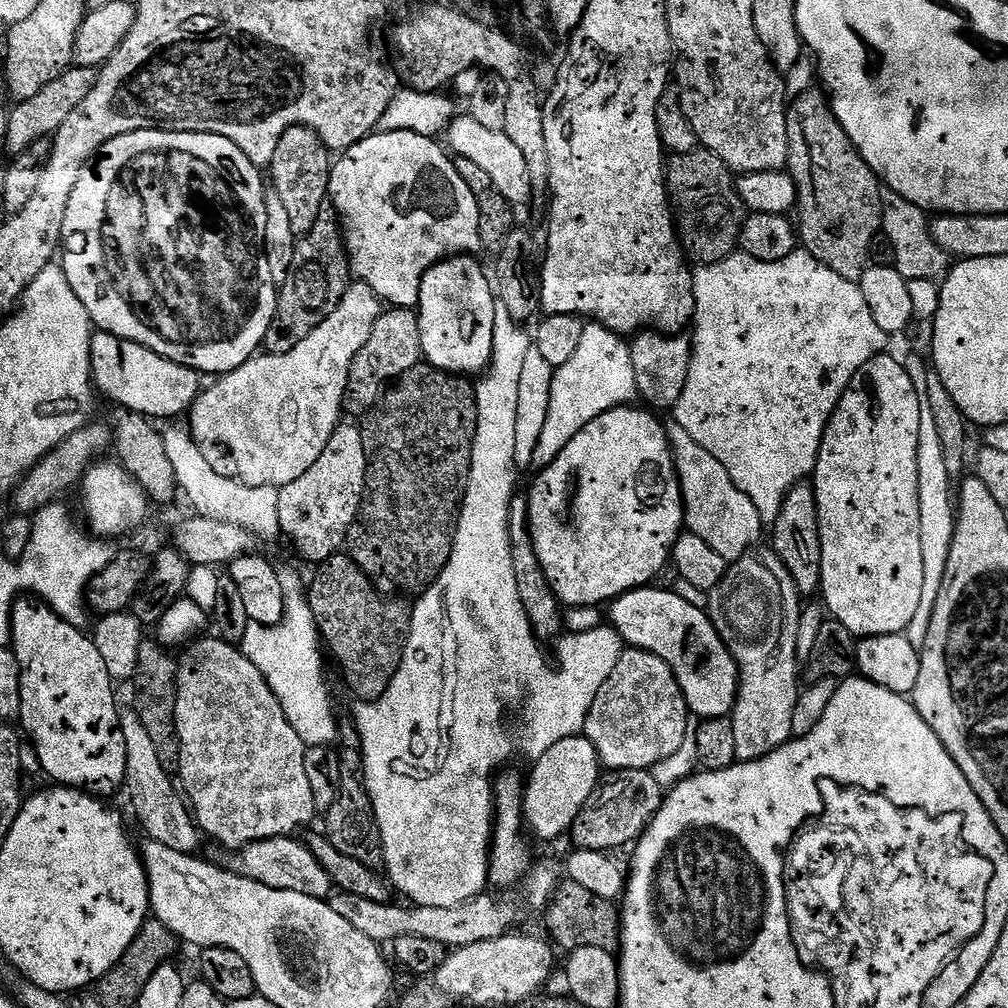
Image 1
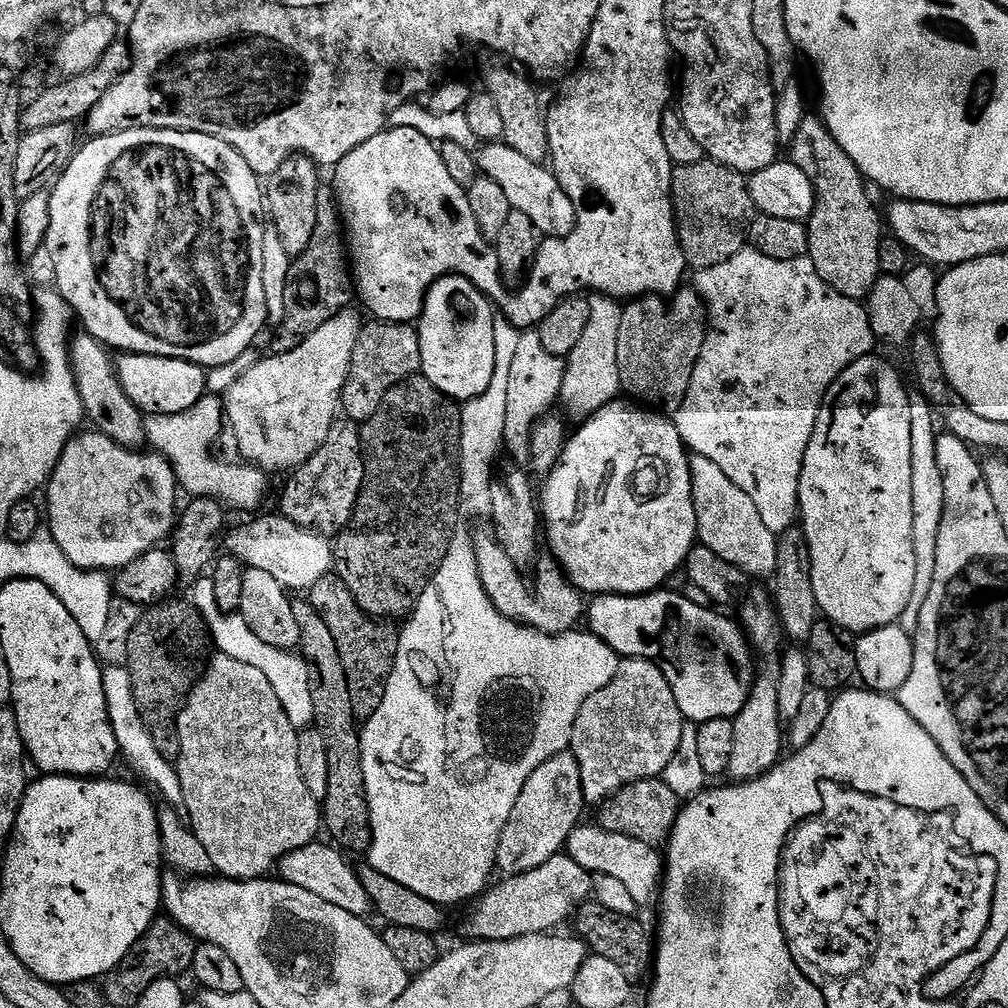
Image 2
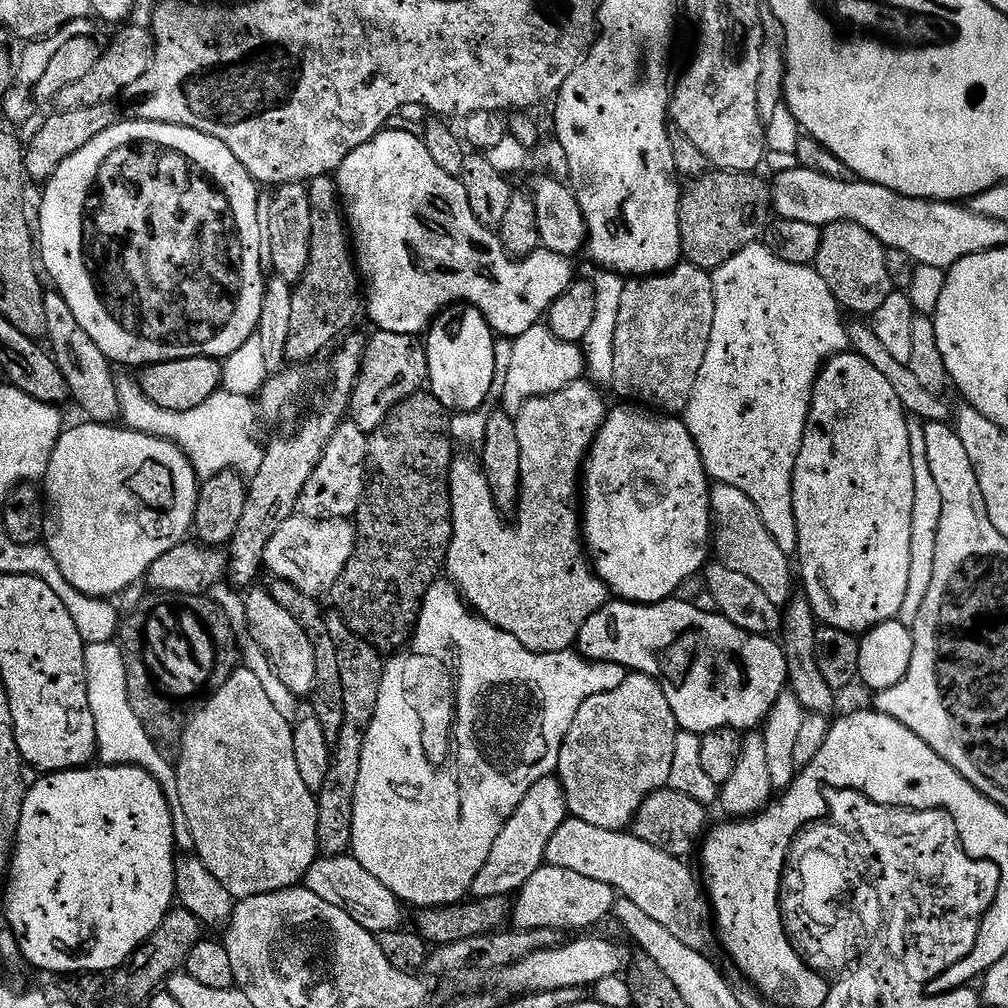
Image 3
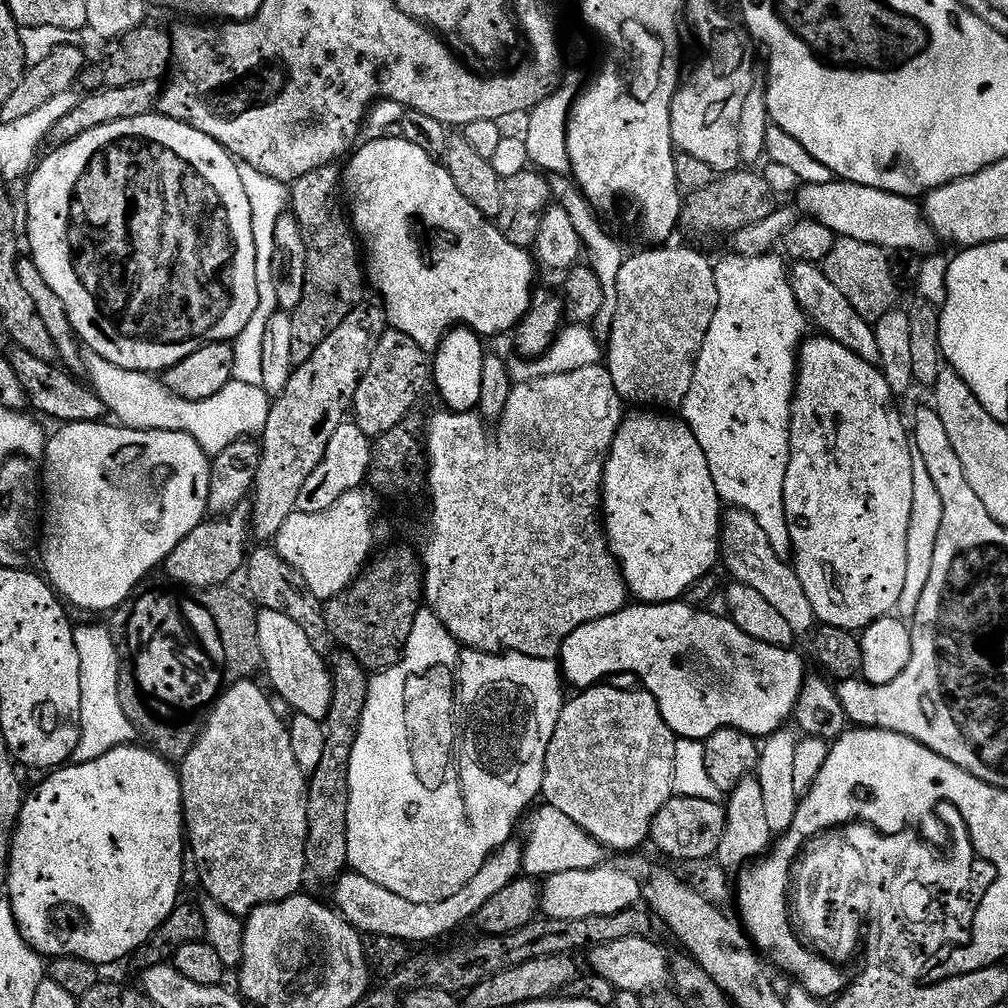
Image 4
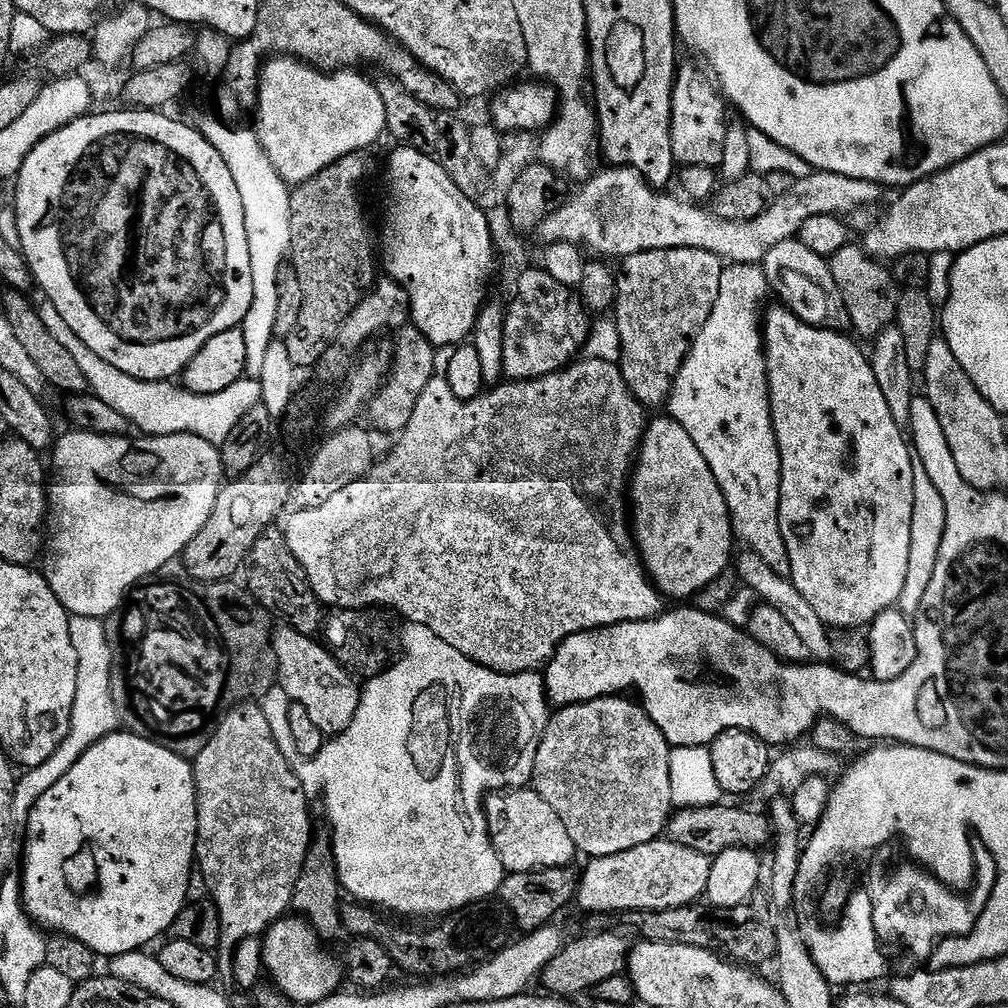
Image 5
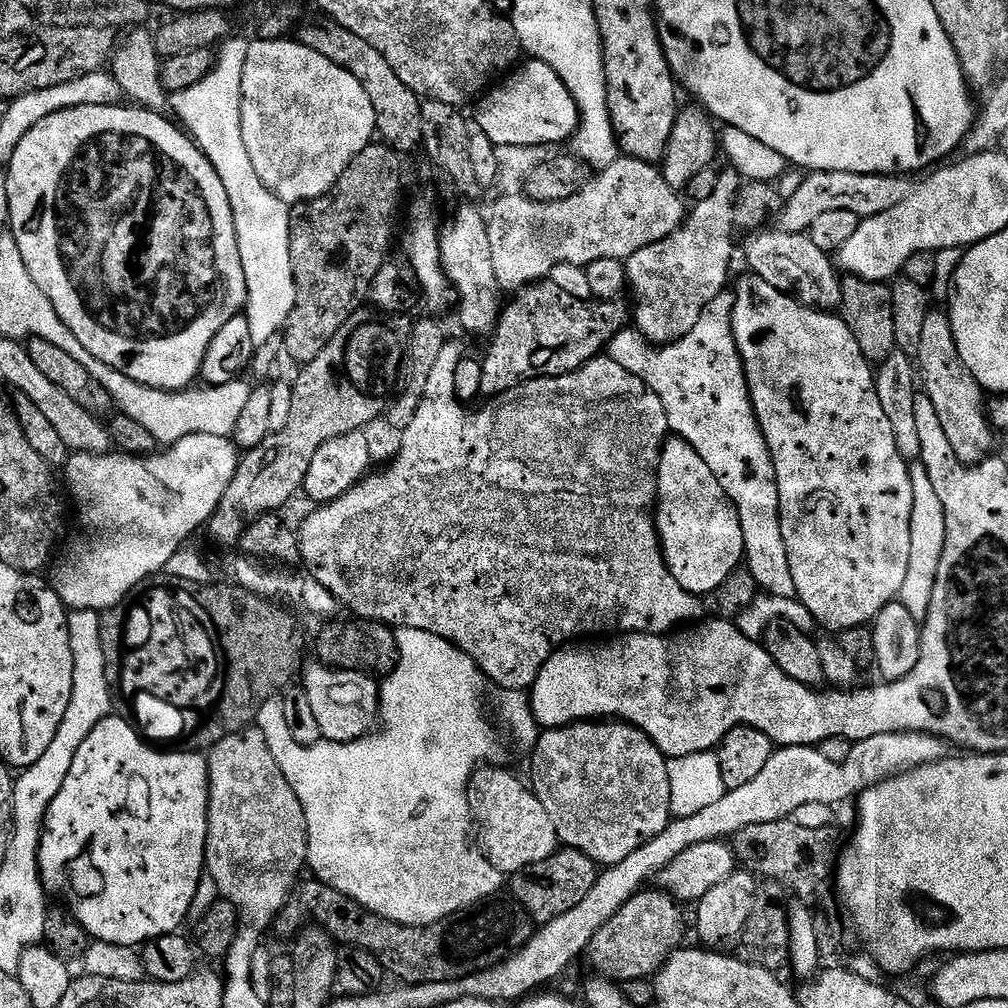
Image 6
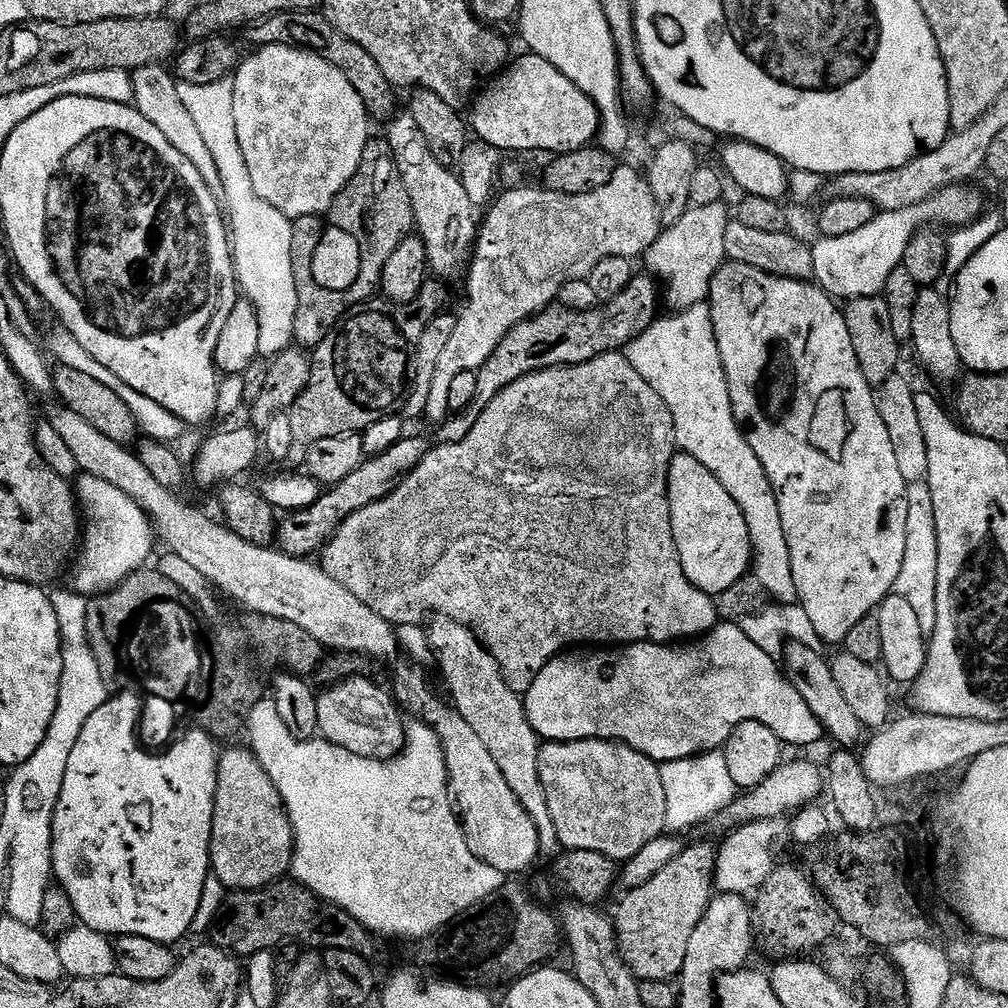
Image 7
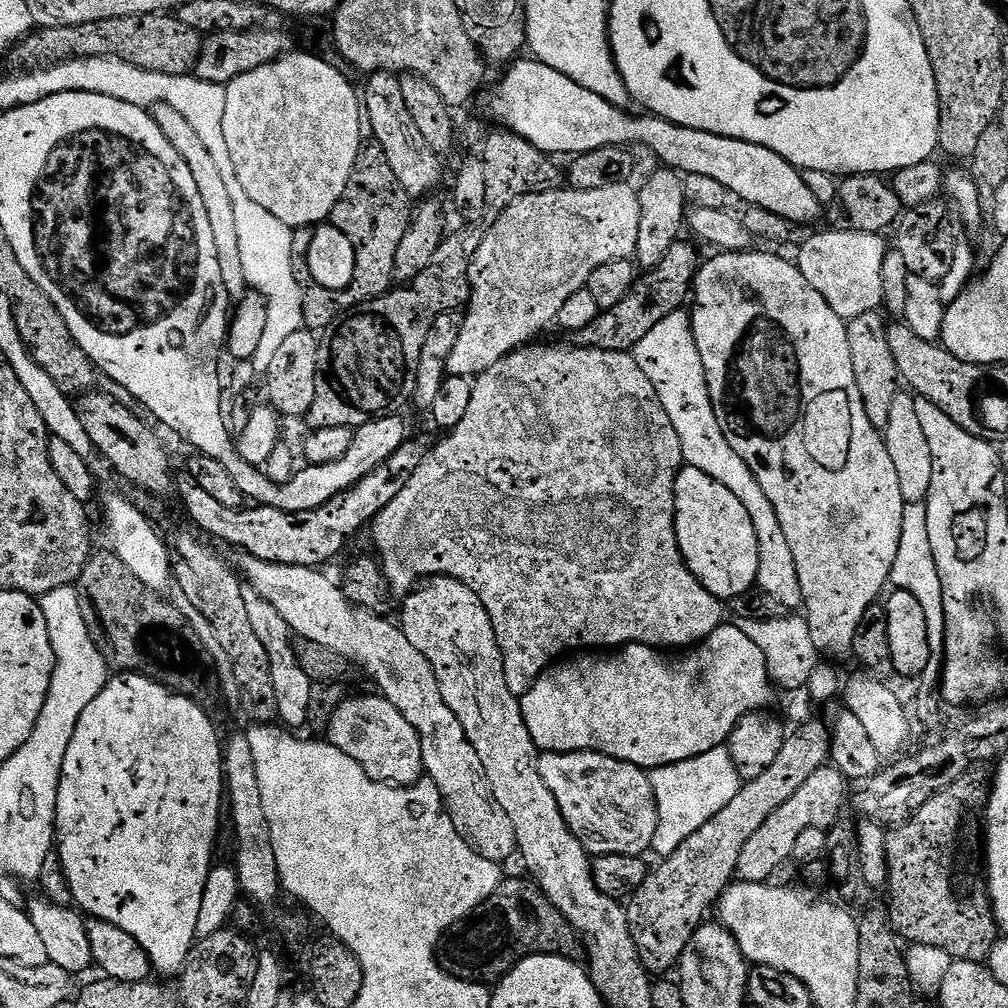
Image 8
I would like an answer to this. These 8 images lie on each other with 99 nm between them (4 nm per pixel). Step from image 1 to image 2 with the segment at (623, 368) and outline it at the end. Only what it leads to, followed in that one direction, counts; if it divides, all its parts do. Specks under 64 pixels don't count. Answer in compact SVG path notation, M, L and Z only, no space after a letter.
M603 294L590 299L590 322L578 341L578 346L566 357L564 381L560 391L559 403L565 404L579 418L593 416L603 408L609 407L616 395L621 395L620 375L618 374L618 330L622 330L621 301L613 300Z

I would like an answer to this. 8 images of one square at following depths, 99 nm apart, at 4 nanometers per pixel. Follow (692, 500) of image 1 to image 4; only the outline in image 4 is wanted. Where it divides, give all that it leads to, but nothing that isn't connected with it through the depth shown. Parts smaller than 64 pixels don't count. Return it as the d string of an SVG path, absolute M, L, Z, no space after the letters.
M733 507L723 513L720 522L720 554L722 564L728 567L732 575L731 579L737 584L758 590L758 594L767 598L782 613L782 618L790 622L790 630L794 630L797 637L803 638L808 631L809 635L817 627L814 606L810 606L810 598L806 598L806 590L802 590L802 582L795 567L774 554L774 546L770 546L770 538L766 538L762 526L758 526L754 514Z

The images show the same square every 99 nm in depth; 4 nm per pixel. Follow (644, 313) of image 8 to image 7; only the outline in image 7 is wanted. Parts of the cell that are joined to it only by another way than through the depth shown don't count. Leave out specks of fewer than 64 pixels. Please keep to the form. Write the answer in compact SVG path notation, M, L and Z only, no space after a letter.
M633 275L630 286L618 294L618 298L597 303L595 308L578 312L569 308L553 306L543 308L533 316L527 316L518 326L506 333L502 342L486 358L486 362L476 372L478 390L474 390L474 402L466 410L449 415L439 425L436 432L437 445L462 442L474 430L474 422L486 410L486 406L497 394L523 376L529 376L551 368L572 368L582 362L590 362L607 352L620 352L627 349L634 338L645 332L656 319L662 308L662 292L651 275Z

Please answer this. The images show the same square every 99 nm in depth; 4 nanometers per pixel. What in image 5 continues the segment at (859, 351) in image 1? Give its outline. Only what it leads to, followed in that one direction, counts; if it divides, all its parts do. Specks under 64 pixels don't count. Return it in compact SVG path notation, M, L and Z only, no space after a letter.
M729 263L725 267L720 279L718 302L714 302L714 310L706 326L696 336L688 357L684 359L682 370L676 375L666 412L683 426L690 438L694 438L694 446L702 450L702 458L706 458L706 466L710 466L726 498L735 539L739 543L741 540L750 551L758 554L758 558L762 558L762 562L766 562L774 574L791 577L786 542L782 542L780 525L782 462L778 438L772 425L772 403L768 397L768 367L762 335L762 308L760 312L760 303L767 296L770 296L770 289L761 265Z

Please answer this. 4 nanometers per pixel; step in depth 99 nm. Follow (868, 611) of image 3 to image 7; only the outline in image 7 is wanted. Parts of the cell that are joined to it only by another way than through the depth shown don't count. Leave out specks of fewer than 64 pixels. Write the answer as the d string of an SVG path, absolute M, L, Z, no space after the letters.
M726 262L718 269L716 277L712 280L706 303L730 390L730 406L734 410L734 418L748 437L750 450L754 450L758 462L762 462L762 470L766 470L766 478L770 478L774 498L778 498L778 514L782 514L782 531L786 533L786 546L790 546L790 566L794 566L794 586L798 586L798 603L806 610L818 638L823 640L825 645L843 645L850 629L857 622L862 622L862 618L873 615L881 602L895 589L898 573L902 570L902 557L906 555L906 498L909 485L898 471L898 461L894 455L894 446L890 443L890 433L886 431L886 422L882 422L877 393L873 385L866 382L862 366L858 366L854 342L850 338L850 330L846 330L846 318L841 305L815 283L782 278L766 274L754 266Z

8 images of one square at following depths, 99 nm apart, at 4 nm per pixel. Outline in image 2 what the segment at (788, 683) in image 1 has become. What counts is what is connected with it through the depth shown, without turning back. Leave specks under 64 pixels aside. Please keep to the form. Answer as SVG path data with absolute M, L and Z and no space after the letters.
M750 588L743 593L744 605L740 608L738 620L744 629L744 635L748 637L753 653L762 663L759 665L756 682L752 685L752 693L746 706L732 720L734 755L730 757L730 766L726 773L727 779L732 782L757 780L759 776L766 775L780 763L782 759L780 751L786 748L786 732L778 712L778 682L782 652L780 643L785 643L786 637L781 629L780 618L769 589L767 592L764 588Z

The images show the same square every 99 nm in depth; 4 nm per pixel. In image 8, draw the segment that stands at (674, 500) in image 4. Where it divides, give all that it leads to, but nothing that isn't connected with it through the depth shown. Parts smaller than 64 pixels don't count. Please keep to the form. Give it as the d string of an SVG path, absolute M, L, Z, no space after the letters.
M687 466L680 469L674 494L678 546L694 578L725 602L752 590L758 578L758 534L754 534L746 506L722 482L714 482L710 474Z

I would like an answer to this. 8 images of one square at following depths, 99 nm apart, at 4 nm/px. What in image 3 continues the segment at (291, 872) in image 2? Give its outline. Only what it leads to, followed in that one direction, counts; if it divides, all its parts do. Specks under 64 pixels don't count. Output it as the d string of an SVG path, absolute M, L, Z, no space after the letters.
M351 854L321 855L312 863L305 874L303 887L309 888L322 902L330 902L330 906L338 906L338 910L346 910L358 926L367 932L379 934L381 932L394 932L401 927L404 920L405 905L394 893L386 890L370 870L366 870Z

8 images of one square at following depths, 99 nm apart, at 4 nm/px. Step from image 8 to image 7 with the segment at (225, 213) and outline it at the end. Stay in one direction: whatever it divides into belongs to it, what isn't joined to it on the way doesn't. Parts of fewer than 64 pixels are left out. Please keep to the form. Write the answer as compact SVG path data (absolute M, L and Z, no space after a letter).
M149 64L147 68L137 68L131 73L132 104L163 134L166 142L170 142L170 146L174 146L174 150L182 154L182 158L194 162L198 174L202 174L202 182L206 182L213 195L217 198L223 197L222 177L218 175L218 165L214 163L194 118L186 110L182 98L178 98L178 81L175 75L166 69L164 64Z

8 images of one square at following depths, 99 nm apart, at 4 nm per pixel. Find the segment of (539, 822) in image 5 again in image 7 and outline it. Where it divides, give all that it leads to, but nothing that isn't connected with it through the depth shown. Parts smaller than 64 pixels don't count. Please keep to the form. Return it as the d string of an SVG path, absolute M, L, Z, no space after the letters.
M408 664L397 666L390 692L409 717L412 715L419 723L427 724L439 738L448 771L448 796L470 852L505 876L524 871L540 854L540 839L532 816L526 814L514 790L506 786L498 762L494 762L490 750L486 750L478 734L474 734L474 726L470 726L443 695L436 696L431 682L420 669L423 667Z

